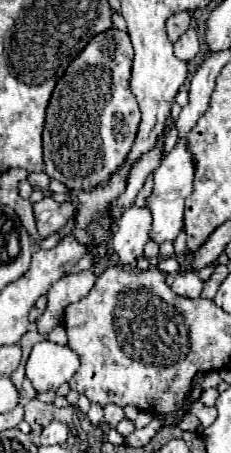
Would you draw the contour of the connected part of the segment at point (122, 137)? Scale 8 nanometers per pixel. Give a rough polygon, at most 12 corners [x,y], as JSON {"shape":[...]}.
{"shape":[[127,32],[95,36],[57,82],[47,176],[103,184],[141,118]]}

